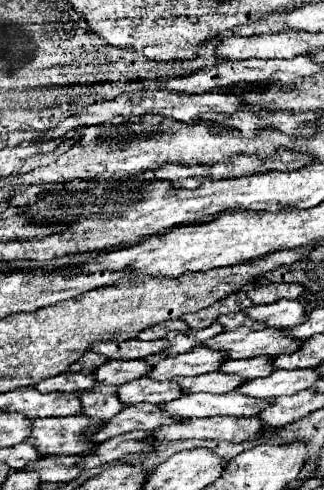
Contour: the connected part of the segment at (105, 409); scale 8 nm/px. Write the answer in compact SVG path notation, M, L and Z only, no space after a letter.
M83 392L79 394L79 402L83 402L81 416L99 420L113 418L123 408L123 404L117 400L115 394L101 394L101 392Z

